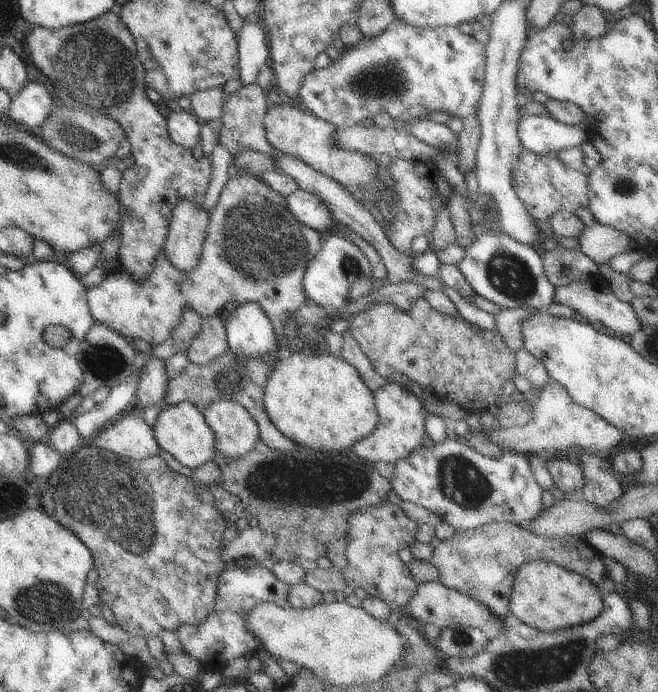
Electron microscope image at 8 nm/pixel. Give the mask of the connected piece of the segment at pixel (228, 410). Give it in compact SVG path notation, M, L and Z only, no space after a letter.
M215 400L203 412L216 436L217 455L240 458L254 450L259 441L259 428L252 415L239 402Z

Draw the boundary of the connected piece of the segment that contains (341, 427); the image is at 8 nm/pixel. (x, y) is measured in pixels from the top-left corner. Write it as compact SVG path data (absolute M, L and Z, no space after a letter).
M308 350L288 353L278 361L264 387L263 403L272 424L286 438L317 451L350 451L359 440L370 436L378 426L373 392L353 365L332 353L312 355Z

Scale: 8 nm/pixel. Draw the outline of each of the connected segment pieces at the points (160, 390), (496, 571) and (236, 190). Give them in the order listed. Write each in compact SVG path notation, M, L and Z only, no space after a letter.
M150 354L144 366L141 367L134 398L135 405L138 407L160 405L165 398L167 384L164 360Z
M492 521L475 529L457 529L434 549L430 559L439 572L437 581L478 600L492 616L506 625L512 620L510 597L518 569L526 563L545 560L579 572L598 586L607 571L603 557L580 535L566 535L560 539L536 536L529 529L513 522Z
M242 172L229 179L214 212L210 212L200 262L192 272L180 272L176 266L172 266L162 249L152 266L150 276L144 282L132 280L130 272L126 272L121 265L118 270L107 275L101 284L88 290L87 300L95 321L108 325L129 340L140 338L152 347L164 342L172 334L186 308L196 310L204 319L212 314L223 313L224 306L230 302L239 305L256 302L262 306L274 327L278 328L288 318L294 318L296 311L308 299L303 288L304 273L322 245L320 233L302 224L288 210L287 198L272 190L260 178L260 173Z

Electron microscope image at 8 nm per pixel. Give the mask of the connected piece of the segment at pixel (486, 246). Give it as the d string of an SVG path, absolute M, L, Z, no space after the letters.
M486 228L465 251L457 267L475 294L503 309L546 310L554 302L556 287L546 278L542 252L537 246L522 244L496 228Z

